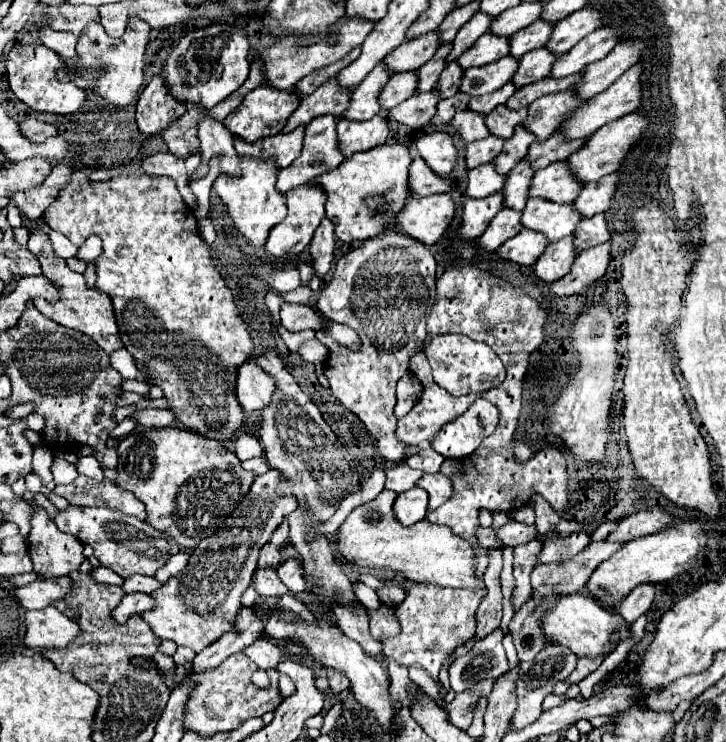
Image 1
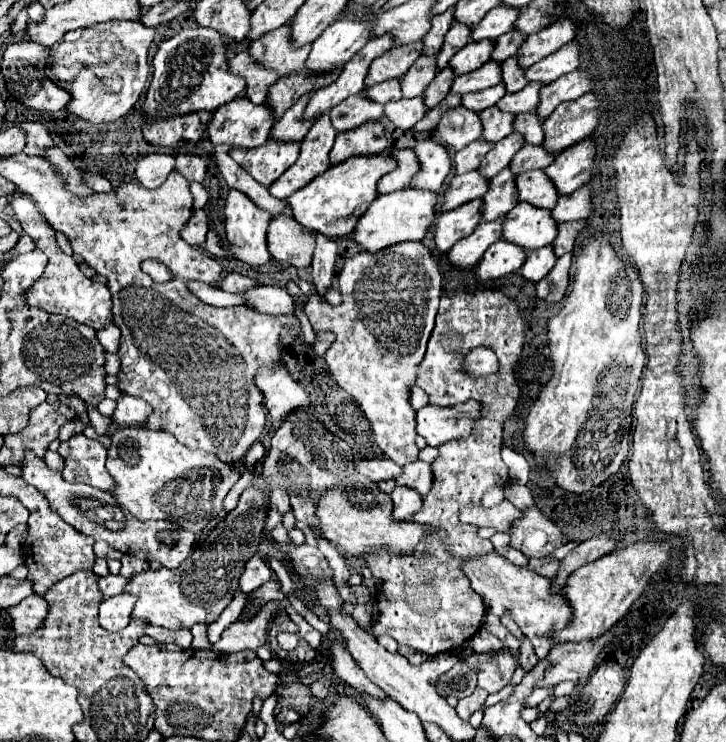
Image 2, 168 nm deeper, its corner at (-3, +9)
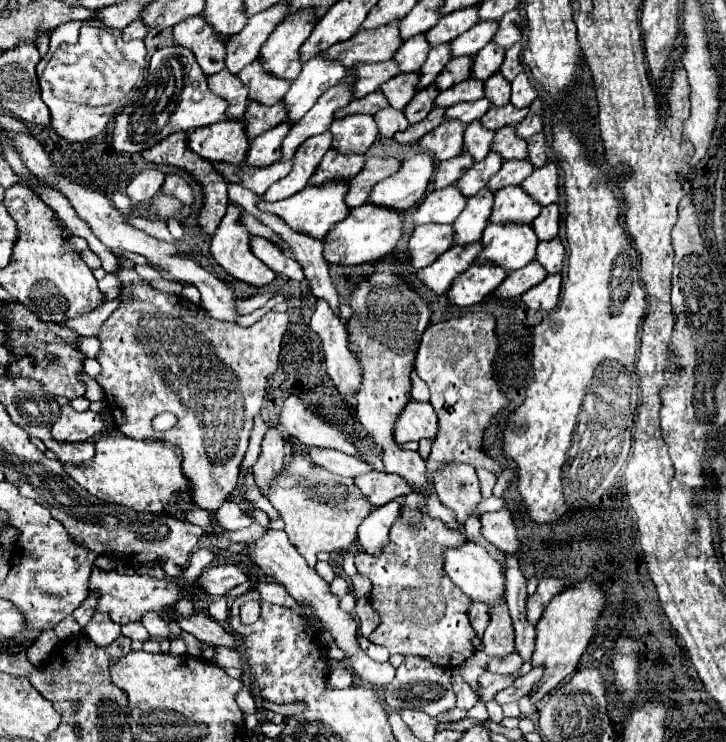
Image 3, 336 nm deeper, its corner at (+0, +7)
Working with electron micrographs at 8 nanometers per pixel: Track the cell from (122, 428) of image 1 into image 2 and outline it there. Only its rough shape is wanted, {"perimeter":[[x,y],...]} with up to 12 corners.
{"perimeter":[[97,408],[89,412],[91,424],[99,436],[107,434],[113,420],[101,416]]}

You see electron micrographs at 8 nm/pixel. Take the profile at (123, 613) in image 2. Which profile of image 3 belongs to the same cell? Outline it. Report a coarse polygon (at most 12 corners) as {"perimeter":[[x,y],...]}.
{"perimeter":[[94,614],[82,628],[96,646],[112,644],[120,636],[120,626],[108,614]]}

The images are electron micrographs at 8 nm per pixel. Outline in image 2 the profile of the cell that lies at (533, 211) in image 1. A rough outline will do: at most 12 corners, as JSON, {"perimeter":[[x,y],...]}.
{"perimeter":[[519,202],[503,224],[503,238],[537,250],[557,238],[547,208]]}

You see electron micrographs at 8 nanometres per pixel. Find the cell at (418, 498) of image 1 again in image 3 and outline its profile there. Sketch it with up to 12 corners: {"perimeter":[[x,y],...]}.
{"perimeter":[[400,502],[372,510],[358,526],[358,546],[380,556],[390,544],[390,528]]}

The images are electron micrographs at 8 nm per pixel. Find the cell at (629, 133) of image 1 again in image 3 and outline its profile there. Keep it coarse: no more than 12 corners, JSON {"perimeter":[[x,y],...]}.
{"perimeter":[[554,162],[534,170],[524,192],[548,206],[558,200]]}

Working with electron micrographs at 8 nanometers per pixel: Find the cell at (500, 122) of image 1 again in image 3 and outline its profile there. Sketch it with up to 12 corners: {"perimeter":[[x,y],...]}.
{"perimeter":[[480,122],[464,130],[464,152],[476,162],[488,156],[492,130]]}

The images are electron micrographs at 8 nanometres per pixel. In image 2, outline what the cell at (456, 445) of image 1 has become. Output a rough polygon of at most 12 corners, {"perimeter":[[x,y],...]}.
{"perimeter":[[483,404],[417,410],[417,432],[429,446],[467,438]]}

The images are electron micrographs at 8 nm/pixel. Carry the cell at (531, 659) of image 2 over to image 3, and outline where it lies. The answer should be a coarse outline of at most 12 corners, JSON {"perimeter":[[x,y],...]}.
{"perimeter":[[486,676],[478,680],[476,696],[486,704],[496,692],[510,686],[510,676]]}

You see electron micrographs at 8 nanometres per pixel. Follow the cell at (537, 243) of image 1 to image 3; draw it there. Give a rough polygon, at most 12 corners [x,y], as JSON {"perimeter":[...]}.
{"perimeter":[[472,264],[452,284],[448,302],[478,304],[506,278],[506,270]]}

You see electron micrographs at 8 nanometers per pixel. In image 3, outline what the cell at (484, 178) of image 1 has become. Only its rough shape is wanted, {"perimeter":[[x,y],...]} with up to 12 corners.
{"perimeter":[[454,186],[432,190],[416,208],[414,226],[452,224],[466,198]]}

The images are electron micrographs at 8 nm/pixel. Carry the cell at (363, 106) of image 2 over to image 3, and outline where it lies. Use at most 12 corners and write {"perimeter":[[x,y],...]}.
{"perimeter":[[374,118],[334,120],[338,154],[366,154],[378,136]]}

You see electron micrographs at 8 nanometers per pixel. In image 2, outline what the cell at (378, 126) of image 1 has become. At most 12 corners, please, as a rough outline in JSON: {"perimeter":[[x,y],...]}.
{"perimeter":[[379,120],[339,132],[331,164],[387,148]]}

